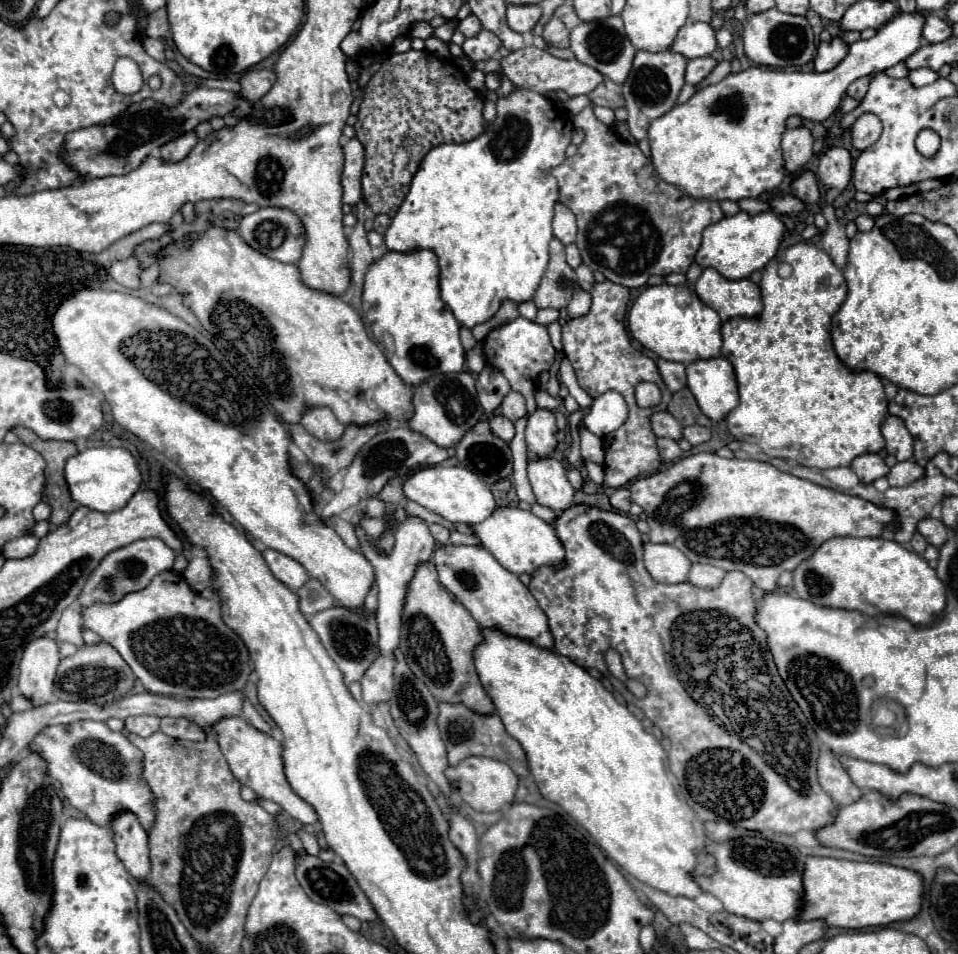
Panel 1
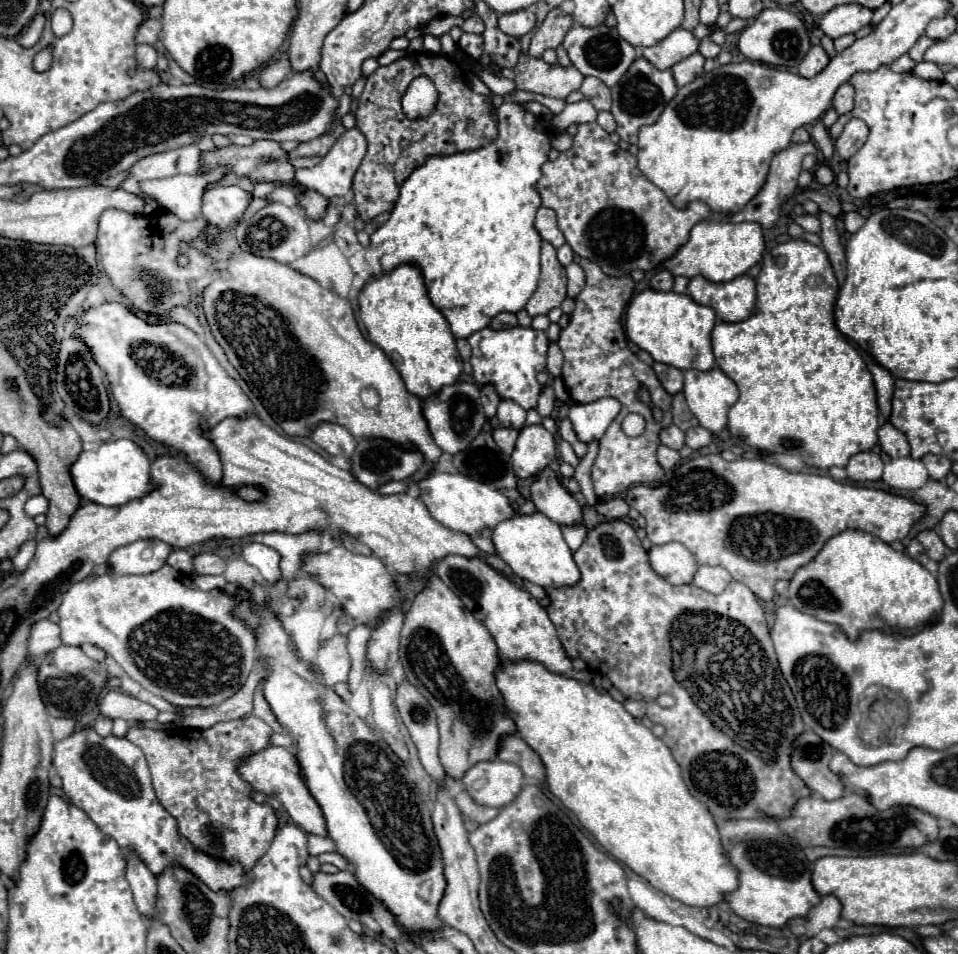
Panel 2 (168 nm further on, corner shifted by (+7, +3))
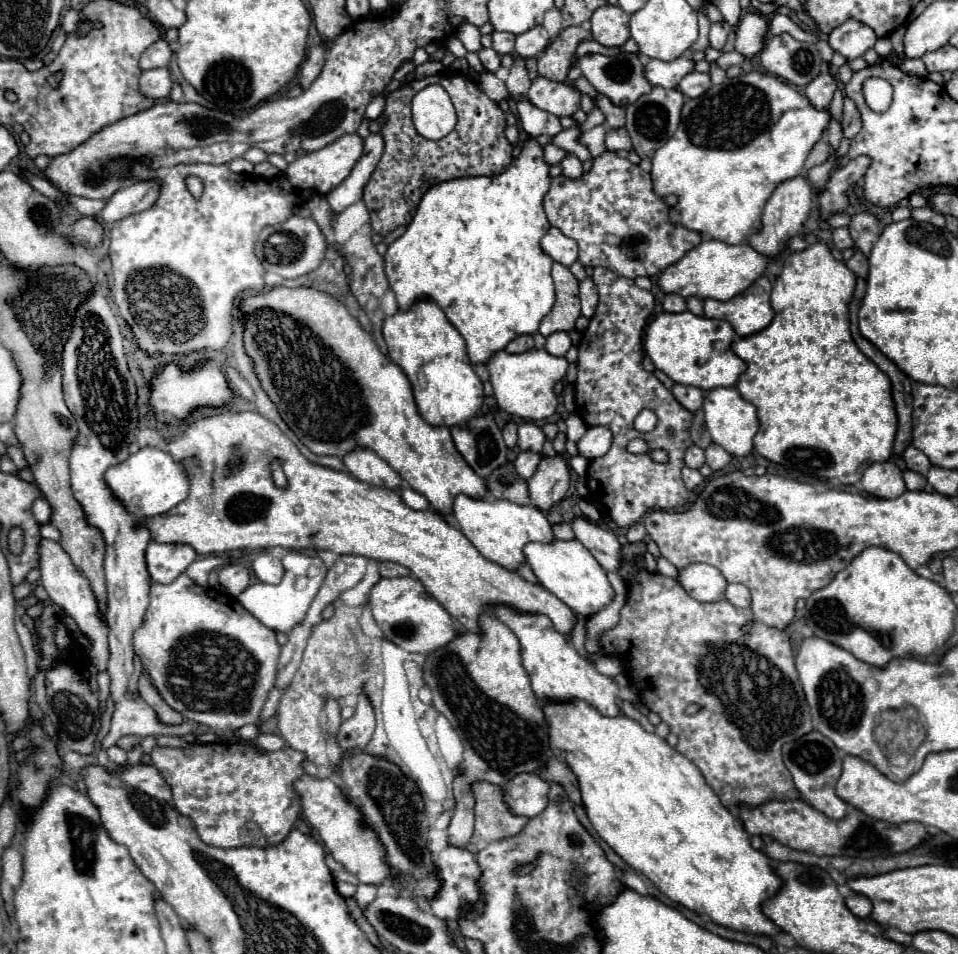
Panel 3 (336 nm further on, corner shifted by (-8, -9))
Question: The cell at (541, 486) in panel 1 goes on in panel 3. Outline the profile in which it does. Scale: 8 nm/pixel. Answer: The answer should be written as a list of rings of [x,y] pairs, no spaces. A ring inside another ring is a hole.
[[[583,516],[573,518],[571,528],[575,532],[575,538],[597,558],[597,562],[609,570],[615,572],[619,566],[619,540],[613,530],[605,528],[603,524],[591,522]]]

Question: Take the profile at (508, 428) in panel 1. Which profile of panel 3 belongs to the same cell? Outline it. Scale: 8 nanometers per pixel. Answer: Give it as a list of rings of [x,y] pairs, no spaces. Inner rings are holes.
[[[529,450],[527,452],[519,452],[517,458],[515,458],[517,474],[523,476],[523,478],[531,478],[535,468],[537,468],[537,464],[539,464],[539,460],[541,460],[541,454],[537,454],[537,452],[529,452]]]

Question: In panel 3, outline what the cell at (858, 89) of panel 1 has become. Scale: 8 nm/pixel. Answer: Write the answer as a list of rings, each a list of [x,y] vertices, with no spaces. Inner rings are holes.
[[[845,98],[845,110],[843,110],[843,136],[853,138],[861,130],[861,114],[851,98]]]

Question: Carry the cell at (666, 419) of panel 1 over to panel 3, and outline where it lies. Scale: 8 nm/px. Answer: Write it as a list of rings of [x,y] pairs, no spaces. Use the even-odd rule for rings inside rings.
[[[693,444],[693,446],[689,446],[689,448],[685,450],[685,464],[687,464],[689,468],[701,468],[703,462],[705,462],[703,448],[699,448],[699,446]]]

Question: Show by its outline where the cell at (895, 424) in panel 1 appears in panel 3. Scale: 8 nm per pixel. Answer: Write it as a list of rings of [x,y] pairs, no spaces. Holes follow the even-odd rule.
[[[907,446],[903,452],[903,460],[907,464],[909,470],[915,470],[919,474],[927,474],[931,468],[931,462],[927,460],[927,456],[923,456],[923,452],[919,452],[915,446]]]

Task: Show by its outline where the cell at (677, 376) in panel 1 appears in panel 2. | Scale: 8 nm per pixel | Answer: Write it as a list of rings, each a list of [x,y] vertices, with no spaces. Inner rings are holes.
[[[656,362],[656,364],[654,364],[654,372],[656,372],[660,384],[664,386],[664,390],[666,390],[668,394],[682,392],[682,386],[684,386],[684,374],[682,374],[682,370],[678,370],[678,368],[674,368],[674,366],[668,366],[668,364]]]

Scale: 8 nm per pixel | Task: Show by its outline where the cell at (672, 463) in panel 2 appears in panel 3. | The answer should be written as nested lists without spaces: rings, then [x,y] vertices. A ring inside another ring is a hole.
[[[683,468],[681,470],[681,478],[683,478],[683,482],[685,482],[685,486],[687,486],[687,490],[695,490],[699,484],[703,484],[703,476],[699,474],[699,470],[693,470],[693,468]]]

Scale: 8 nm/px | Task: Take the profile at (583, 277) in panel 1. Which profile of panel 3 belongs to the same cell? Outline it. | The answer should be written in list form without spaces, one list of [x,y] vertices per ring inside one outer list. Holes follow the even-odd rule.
[[[585,278],[585,280],[579,284],[579,292],[581,292],[581,294],[579,294],[579,298],[581,298],[581,314],[587,316],[587,318],[591,318],[593,312],[595,312],[597,300],[599,300],[597,288],[595,288],[593,280],[591,280],[591,278]]]

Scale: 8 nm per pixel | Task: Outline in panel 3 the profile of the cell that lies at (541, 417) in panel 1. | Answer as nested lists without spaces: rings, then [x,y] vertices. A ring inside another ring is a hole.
[[[561,454],[543,458],[535,474],[527,480],[531,504],[543,510],[549,510],[565,496],[569,488],[569,480],[571,480],[569,464]]]

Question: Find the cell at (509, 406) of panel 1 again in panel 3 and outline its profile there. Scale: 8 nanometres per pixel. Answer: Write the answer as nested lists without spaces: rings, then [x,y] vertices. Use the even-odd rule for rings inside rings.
[[[521,422],[519,424],[519,448],[521,450],[531,450],[531,452],[539,452],[543,450],[543,442],[545,442],[545,434],[541,430],[539,424],[535,422]]]

